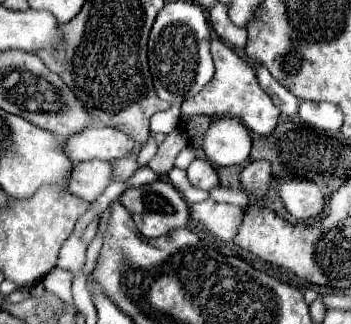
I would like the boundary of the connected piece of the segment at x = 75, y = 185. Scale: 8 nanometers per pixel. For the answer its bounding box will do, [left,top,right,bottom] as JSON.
[66,161,110,203]

